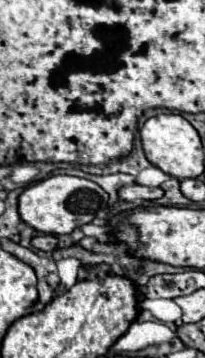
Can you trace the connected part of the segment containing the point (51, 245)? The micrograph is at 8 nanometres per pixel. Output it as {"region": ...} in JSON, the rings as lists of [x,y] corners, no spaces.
{"region":[[[38,235],[38,237],[32,239],[32,247],[38,249],[38,251],[42,251],[42,253],[54,251],[56,245],[58,245],[58,239],[54,235]]]}

